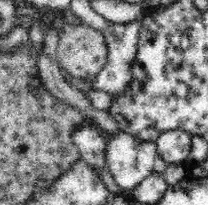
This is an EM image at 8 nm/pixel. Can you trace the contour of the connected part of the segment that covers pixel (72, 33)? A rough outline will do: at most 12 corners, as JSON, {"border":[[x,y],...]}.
{"border":[[63,24],[55,55],[78,80],[94,79],[107,63],[104,33]]}

